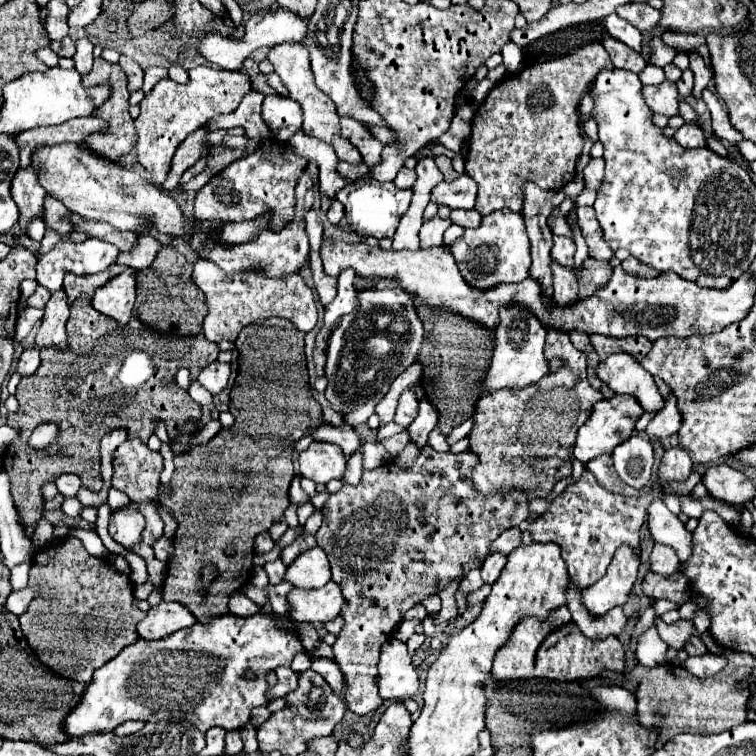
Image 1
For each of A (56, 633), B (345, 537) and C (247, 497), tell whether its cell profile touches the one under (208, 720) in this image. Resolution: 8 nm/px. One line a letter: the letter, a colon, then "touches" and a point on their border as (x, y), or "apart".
A: touches (113, 658)
B: apart
C: touches (212, 619)

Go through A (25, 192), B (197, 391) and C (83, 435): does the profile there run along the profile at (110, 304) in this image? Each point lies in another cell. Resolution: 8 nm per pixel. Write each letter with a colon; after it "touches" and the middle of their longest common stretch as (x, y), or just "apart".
A: apart
B: apart
C: touches (108, 316)

